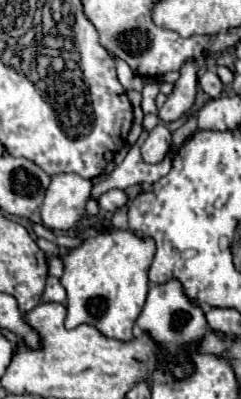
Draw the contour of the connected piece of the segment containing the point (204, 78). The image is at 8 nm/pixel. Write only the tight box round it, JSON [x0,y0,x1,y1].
[199,69,221,97]

